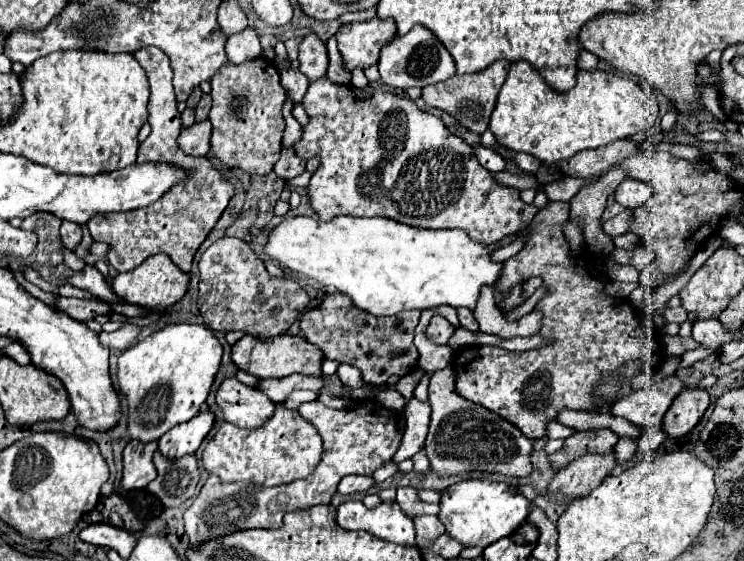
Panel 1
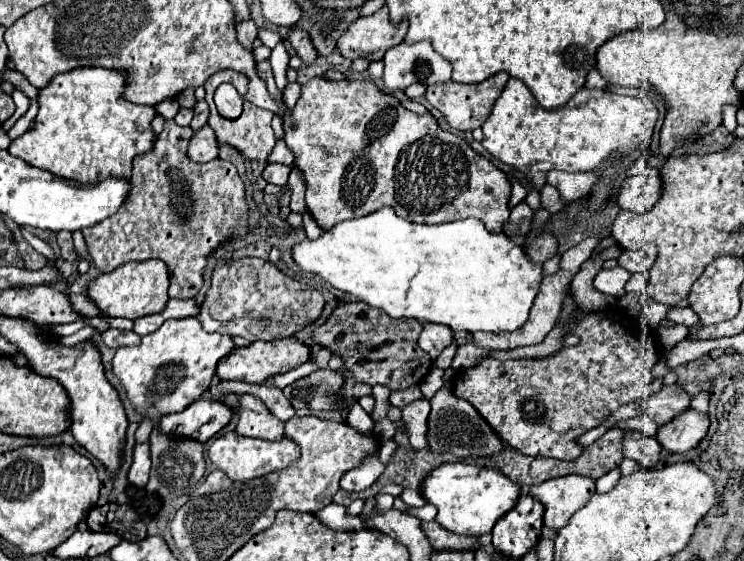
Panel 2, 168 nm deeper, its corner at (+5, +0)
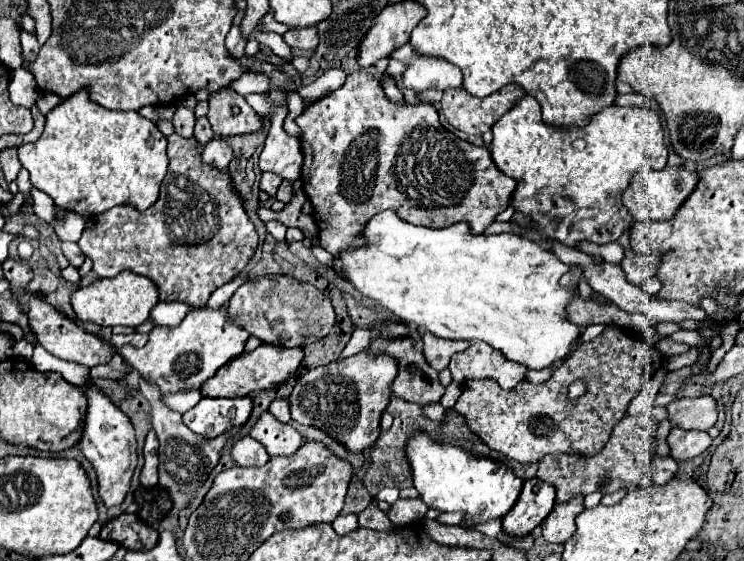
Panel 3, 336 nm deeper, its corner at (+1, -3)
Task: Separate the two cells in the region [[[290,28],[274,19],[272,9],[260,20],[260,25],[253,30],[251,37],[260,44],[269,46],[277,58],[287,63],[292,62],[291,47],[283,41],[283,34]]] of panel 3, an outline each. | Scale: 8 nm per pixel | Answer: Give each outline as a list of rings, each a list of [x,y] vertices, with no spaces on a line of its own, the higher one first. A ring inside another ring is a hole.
[[[269,9],[266,15],[263,16],[263,19],[260,20],[260,25],[258,25],[258,31],[273,32],[280,34],[280,36],[283,36],[283,34],[285,34],[285,32],[287,32],[289,29],[290,28],[288,28],[287,25],[274,19],[272,9]]]
[[[256,27],[255,30],[253,30],[251,33],[251,37],[257,40],[257,42],[260,44],[269,46],[277,58],[281,58],[281,60],[284,60],[287,63],[292,62],[292,48],[283,41],[283,38],[280,36],[280,34],[273,32],[261,32],[258,31],[258,27]]]

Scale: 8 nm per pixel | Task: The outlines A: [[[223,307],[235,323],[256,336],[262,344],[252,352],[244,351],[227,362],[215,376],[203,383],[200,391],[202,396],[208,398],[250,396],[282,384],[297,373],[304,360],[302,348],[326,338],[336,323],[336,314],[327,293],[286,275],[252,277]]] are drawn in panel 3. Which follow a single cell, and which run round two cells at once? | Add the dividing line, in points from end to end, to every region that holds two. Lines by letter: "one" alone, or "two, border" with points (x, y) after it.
A: two, border (262, 343), (266, 342), (286, 347), (297, 346), (301, 349)

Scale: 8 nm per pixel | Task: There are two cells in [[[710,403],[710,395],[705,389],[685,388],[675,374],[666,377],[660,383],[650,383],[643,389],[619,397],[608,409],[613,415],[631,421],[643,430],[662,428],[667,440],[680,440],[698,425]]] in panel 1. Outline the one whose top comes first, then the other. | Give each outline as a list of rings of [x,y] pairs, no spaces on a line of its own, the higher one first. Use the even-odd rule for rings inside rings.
[[[676,374],[670,375],[660,383],[650,383],[643,389],[619,397],[608,409],[643,430],[662,428],[664,414],[684,388]]]
[[[684,388],[664,414],[662,429],[667,440],[687,436],[698,425],[710,403],[710,395],[705,389]]]

